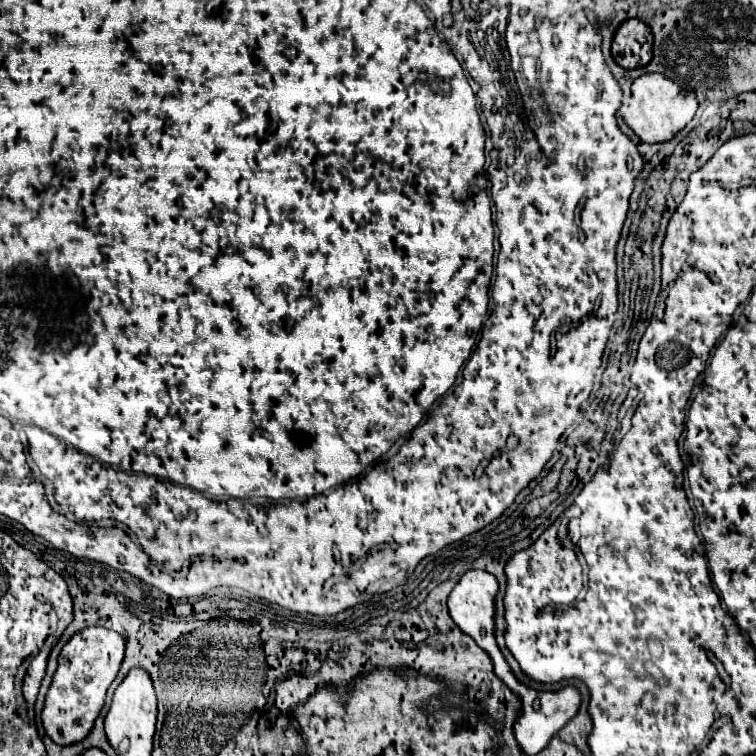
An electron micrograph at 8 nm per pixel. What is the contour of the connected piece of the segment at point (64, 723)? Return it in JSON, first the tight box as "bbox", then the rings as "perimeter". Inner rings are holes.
{"bbox":[41,626,125,744],"perimeter":[[[87,626],[75,632],[61,648],[59,666],[53,674],[53,682],[47,690],[41,720],[49,738],[57,744],[73,744],[87,736],[99,716],[107,688],[117,676],[117,670],[125,656],[125,640],[109,628]]]}

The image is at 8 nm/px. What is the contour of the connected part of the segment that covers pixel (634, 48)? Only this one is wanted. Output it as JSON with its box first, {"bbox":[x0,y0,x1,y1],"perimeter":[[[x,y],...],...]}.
{"bbox":[611,18,653,68],"perimeter":[[[637,18],[621,22],[611,42],[611,54],[615,62],[623,68],[647,66],[653,56],[651,48],[653,48],[651,28],[647,28],[647,24],[643,24]]]}

